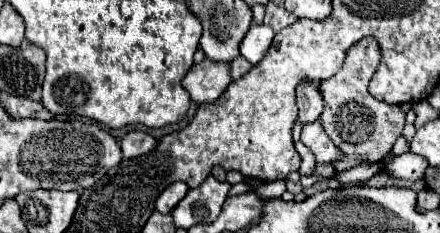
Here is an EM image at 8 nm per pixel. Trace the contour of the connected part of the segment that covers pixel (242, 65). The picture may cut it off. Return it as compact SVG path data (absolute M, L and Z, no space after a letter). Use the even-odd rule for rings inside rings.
M240 56L240 58L234 58L232 60L232 80L238 80L240 76L244 76L250 68L252 68L252 64L244 58L244 56Z

